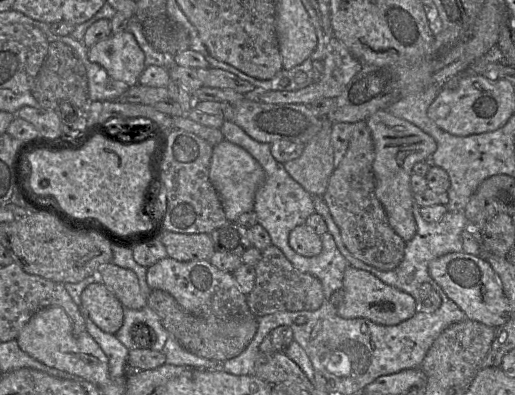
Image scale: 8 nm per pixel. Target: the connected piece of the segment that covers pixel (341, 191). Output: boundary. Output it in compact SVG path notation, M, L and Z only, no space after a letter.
M359 121L322 197L349 253L367 265L390 271L402 262L406 242L390 226L385 209L375 195L374 158L371 132L366 121Z

